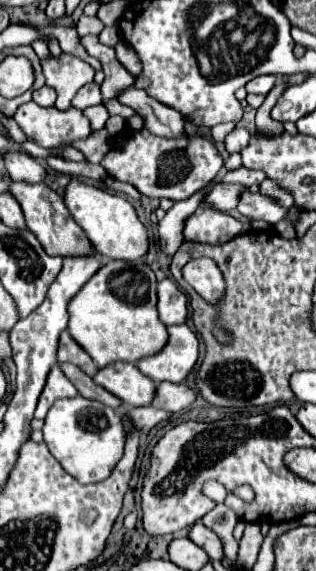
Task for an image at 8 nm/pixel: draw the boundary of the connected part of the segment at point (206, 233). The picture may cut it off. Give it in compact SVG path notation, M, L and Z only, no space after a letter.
M200 207L192 217L184 221L184 241L204 243L204 245L224 245L236 235L248 233L250 225L234 219L228 213L222 213L214 207Z

